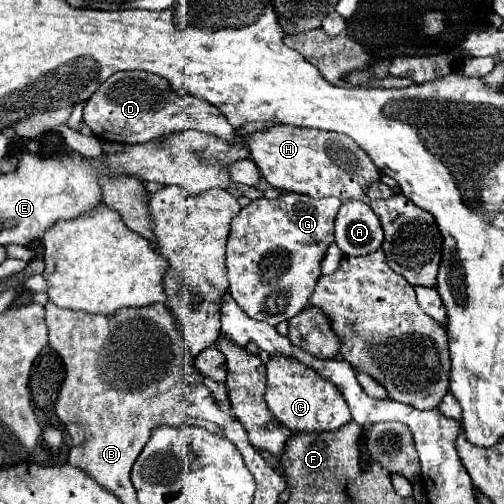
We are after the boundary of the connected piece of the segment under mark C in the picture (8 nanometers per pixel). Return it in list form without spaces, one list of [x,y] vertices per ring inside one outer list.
[[[272,354],[266,364],[266,404],[272,414],[292,434],[302,432],[334,432],[352,420],[344,396],[332,382],[324,382],[316,370],[300,364],[300,360]]]

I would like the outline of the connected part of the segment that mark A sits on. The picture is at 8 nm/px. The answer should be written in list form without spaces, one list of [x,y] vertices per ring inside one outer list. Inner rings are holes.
[[[346,202],[336,216],[336,246],[346,256],[366,256],[376,252],[384,242],[380,220],[372,208],[362,202]]]

